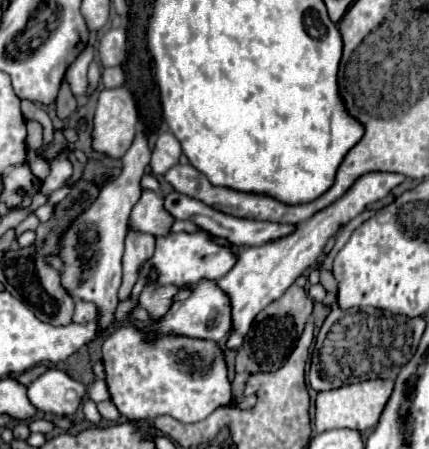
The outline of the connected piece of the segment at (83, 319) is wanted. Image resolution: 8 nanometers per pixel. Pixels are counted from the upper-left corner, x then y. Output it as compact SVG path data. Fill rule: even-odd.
M75 301L75 313L73 313L73 323L87 323L97 317L97 307L91 305L89 301Z

